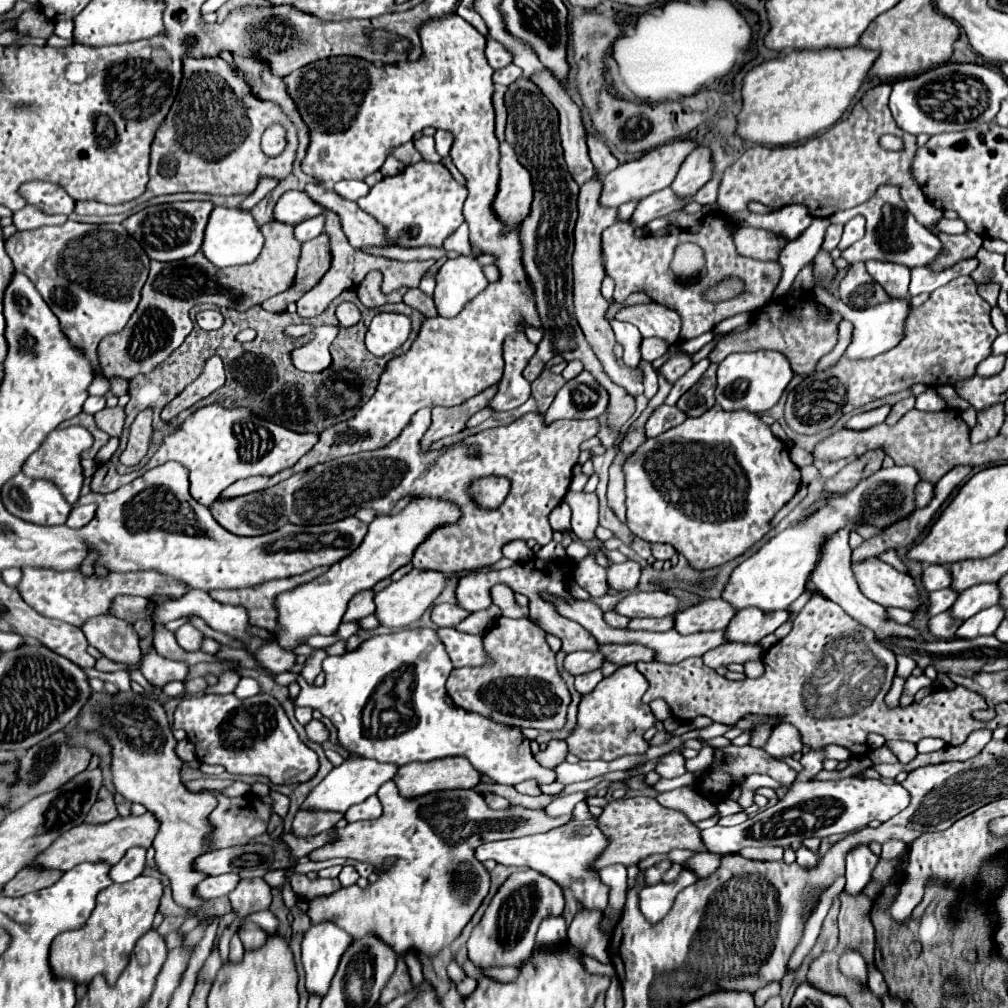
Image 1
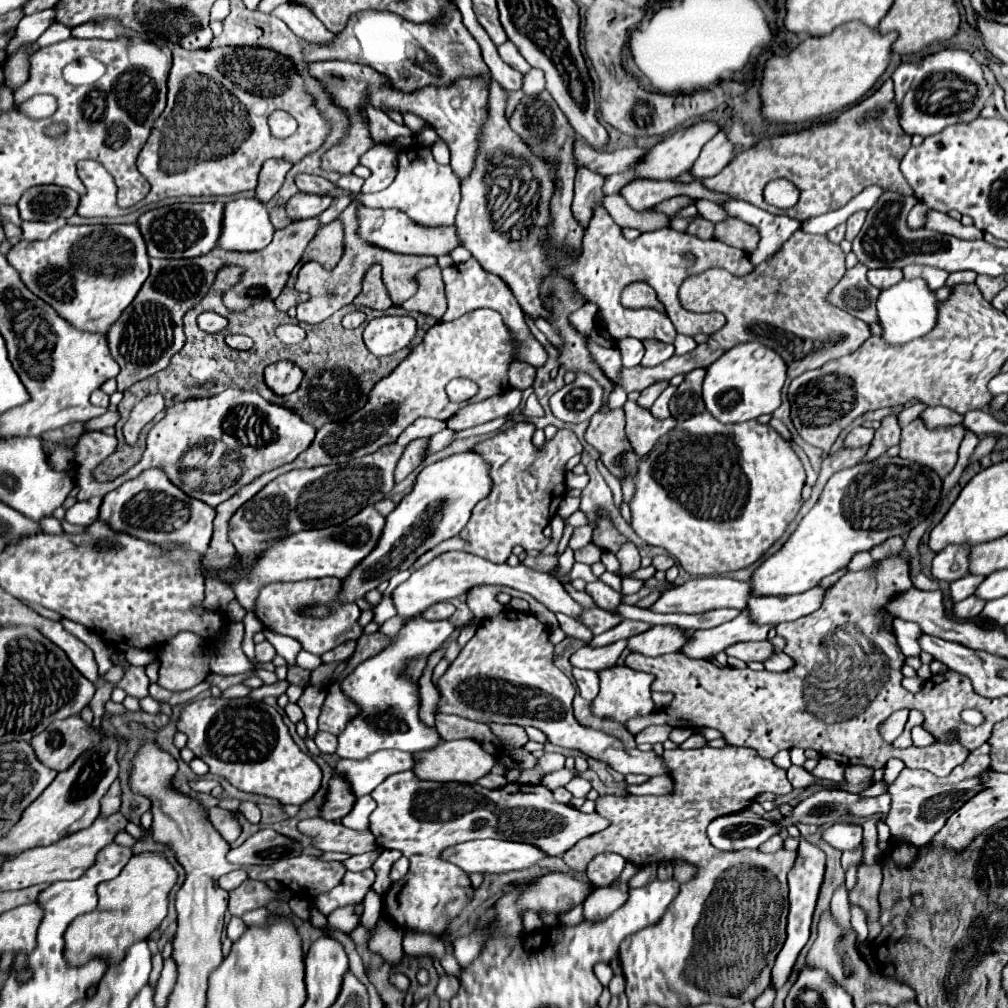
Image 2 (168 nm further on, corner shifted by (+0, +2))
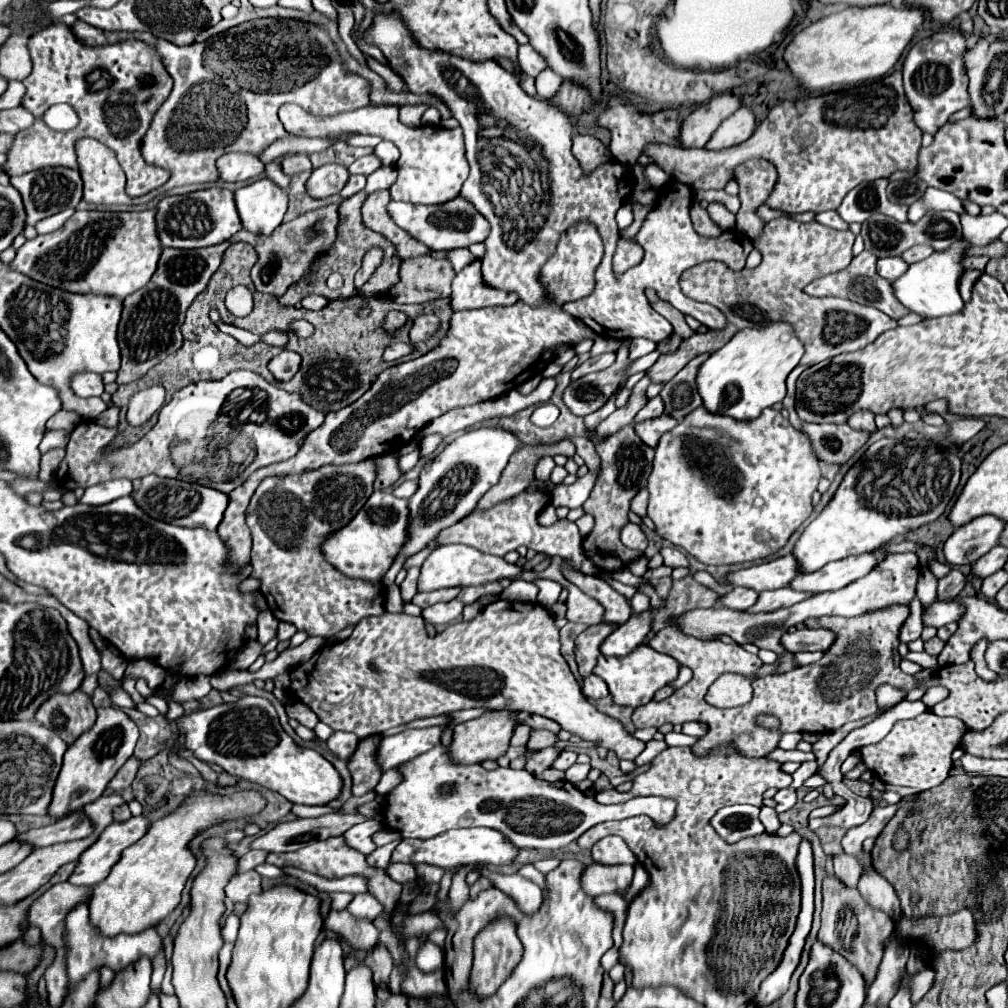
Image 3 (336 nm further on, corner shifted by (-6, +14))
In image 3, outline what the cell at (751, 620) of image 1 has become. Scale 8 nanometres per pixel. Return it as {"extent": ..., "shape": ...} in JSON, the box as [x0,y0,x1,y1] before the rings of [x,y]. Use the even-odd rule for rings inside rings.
{"extent":[788,550,886,594],"shape":[[[880,550],[868,552],[866,556],[848,556],[846,560],[830,562],[826,568],[820,568],[814,574],[800,574],[796,576],[788,588],[794,588],[796,592],[808,592],[808,594],[822,594],[822,592],[834,592],[850,582],[862,578],[868,574],[886,554]]]}

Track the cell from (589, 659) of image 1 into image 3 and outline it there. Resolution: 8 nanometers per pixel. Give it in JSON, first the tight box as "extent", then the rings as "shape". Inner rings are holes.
{"extent":[600,612,650,656],"shape":[[[650,612],[632,614],[628,622],[618,626],[600,644],[600,654],[604,654],[604,656],[626,656],[646,640],[648,632],[650,632]]]}

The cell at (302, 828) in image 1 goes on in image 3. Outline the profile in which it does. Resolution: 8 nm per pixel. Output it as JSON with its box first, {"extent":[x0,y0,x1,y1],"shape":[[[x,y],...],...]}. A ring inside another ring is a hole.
{"extent":[348,736,380,796],"shape":[[[374,736],[360,740],[356,752],[348,760],[348,770],[352,774],[352,794],[364,796],[366,792],[374,790],[374,786],[380,780],[380,768],[374,760],[374,748],[378,746],[378,740]]]}

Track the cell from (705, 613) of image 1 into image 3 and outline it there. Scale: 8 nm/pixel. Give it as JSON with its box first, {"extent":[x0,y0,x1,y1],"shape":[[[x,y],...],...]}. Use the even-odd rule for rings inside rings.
{"extent":[716,588,758,612],"shape":[[[734,588],[732,592],[720,596],[716,600],[716,606],[724,606],[724,608],[730,608],[730,610],[742,612],[744,608],[750,608],[756,598],[758,598],[758,594],[750,588]]]}

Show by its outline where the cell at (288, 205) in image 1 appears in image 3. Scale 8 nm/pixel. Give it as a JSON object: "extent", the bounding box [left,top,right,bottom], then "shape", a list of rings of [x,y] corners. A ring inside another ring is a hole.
{"extent":[306,164,348,198],"shape":[[[340,164],[320,166],[306,180],[306,194],[310,198],[328,198],[332,194],[338,194],[344,188],[348,176],[348,170]]]}

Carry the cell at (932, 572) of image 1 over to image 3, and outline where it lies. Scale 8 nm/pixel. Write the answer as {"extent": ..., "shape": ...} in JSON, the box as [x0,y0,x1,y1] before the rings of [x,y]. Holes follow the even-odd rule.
{"extent":[944,516,1004,564],"shape":[[[980,516],[956,528],[944,542],[944,556],[948,564],[974,564],[980,556],[998,544],[1002,528],[1004,524],[1002,520],[996,520],[996,516]]]}

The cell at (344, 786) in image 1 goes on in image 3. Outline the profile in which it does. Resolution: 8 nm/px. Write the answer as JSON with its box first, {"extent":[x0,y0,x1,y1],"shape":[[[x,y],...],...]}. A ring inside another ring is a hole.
{"extent":[376,726,442,772],"shape":[[[442,726],[422,728],[422,730],[404,730],[394,736],[384,736],[376,748],[376,762],[382,772],[396,768],[402,762],[408,762],[440,742]]]}

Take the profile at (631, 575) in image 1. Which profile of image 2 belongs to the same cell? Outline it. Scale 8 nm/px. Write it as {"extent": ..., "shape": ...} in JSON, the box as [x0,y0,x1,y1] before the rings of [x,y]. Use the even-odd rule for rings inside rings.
{"extent":[616,542,640,574],"shape":[[[624,542],[616,556],[620,560],[620,568],[622,568],[624,574],[630,574],[630,572],[640,568],[640,554],[638,554],[638,548],[632,542]]]}

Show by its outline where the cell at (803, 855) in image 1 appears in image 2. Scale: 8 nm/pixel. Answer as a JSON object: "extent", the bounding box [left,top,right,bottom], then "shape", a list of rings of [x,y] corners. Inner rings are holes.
{"extent":[772,838,826,990],"shape":[[[800,838],[800,846],[798,846],[798,858],[792,866],[792,870],[788,872],[788,886],[790,886],[790,914],[788,914],[788,938],[776,958],[776,964],[772,968],[772,986],[778,990],[784,986],[784,982],[788,980],[790,972],[792,972],[792,966],[800,954],[800,950],[804,948],[804,944],[808,942],[808,936],[810,936],[810,924],[812,924],[812,914],[814,914],[814,906],[816,906],[816,900],[818,900],[818,892],[820,892],[820,886],[822,886],[822,876],[824,876],[824,862],[826,862],[826,856],[824,852],[806,842],[804,838]]]}

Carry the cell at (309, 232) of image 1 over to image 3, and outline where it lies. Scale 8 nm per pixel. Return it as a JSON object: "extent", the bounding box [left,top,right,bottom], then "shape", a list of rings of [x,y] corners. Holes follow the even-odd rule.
{"extent":[340,176,366,198],"shape":[[[350,176],[346,186],[340,190],[340,196],[350,198],[350,196],[358,194],[360,190],[364,190],[364,186],[366,186],[366,176]]]}

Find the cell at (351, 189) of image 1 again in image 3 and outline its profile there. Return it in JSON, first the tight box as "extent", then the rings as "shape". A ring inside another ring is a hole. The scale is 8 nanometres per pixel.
{"extent":[348,154,380,176],"shape":[[[368,154],[368,156],[358,158],[354,164],[350,164],[348,172],[350,174],[364,174],[364,176],[368,176],[368,174],[372,174],[378,168],[380,168],[380,160],[374,154]]]}

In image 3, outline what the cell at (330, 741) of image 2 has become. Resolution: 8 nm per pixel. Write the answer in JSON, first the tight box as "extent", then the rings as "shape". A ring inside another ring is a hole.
{"extent":[326,732,358,760],"shape":[[[334,732],[328,740],[326,740],[326,746],[342,760],[348,760],[350,754],[356,750],[358,746],[358,738],[350,732]]]}

